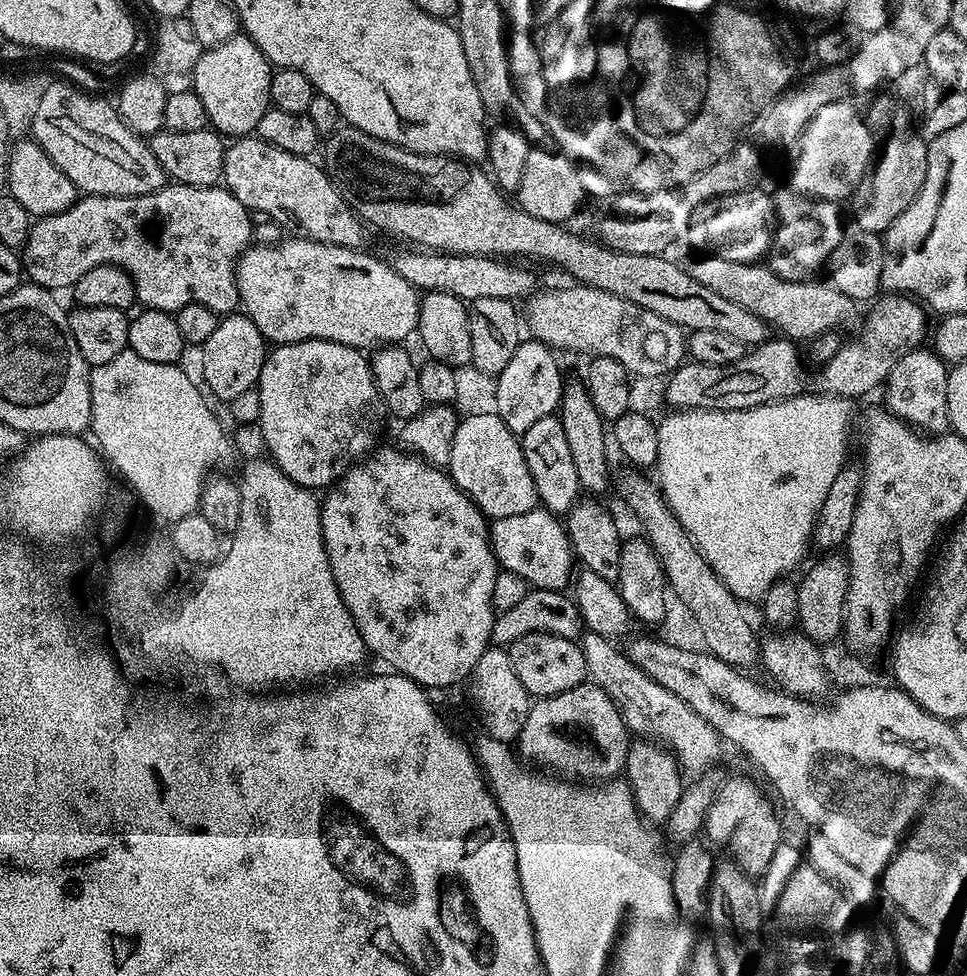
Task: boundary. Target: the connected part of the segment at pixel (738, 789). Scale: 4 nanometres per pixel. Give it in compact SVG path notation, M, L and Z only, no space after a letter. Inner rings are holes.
M728 776L723 781L707 812L702 832L704 836L708 835L709 845L729 848L731 863L753 878L763 877L770 866L770 858L774 858L774 850L782 843L780 820L775 810L760 797L759 786L744 776Z

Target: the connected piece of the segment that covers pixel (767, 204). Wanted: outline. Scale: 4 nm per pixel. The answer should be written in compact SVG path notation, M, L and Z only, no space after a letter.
M759 187L738 194L726 194L702 202L690 218L686 240L701 253L726 258L730 262L755 264L767 257L774 235L774 202Z

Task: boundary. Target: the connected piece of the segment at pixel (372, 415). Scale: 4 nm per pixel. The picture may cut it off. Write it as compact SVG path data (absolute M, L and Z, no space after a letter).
M303 340L302 342L281 344L273 347L265 355L264 365L260 371L260 380L256 383L255 390L258 398L261 400L258 427L264 436L264 447L267 455L270 457L272 463L282 470L282 474L289 476L300 488L307 488L309 490L317 490L316 488L320 488L319 490L327 489L329 486L335 484L353 464L363 460L365 456L369 455L377 447L376 404L378 408L378 393L369 357L359 348L351 348L345 344L330 342L329 340Z

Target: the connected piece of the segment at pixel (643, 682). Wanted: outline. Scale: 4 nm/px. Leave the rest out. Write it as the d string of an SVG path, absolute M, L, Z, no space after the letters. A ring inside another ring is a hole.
M588 630L579 637L578 643L586 658L587 679L610 694L633 737L650 740L667 748L678 758L681 769L704 770L715 765L712 763L720 756L722 741L710 722L694 714L694 710L690 710L682 698L648 677L621 649L619 652L612 645L615 643L609 637Z

